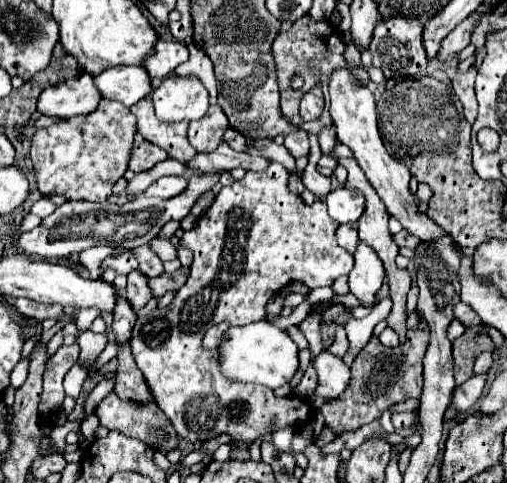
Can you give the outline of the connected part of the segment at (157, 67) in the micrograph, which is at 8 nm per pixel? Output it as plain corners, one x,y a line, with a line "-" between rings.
158,41
154,45
154,53
144,59
144,69
148,71
150,79
164,79
168,77
180,63
188,61
188,49
180,41

